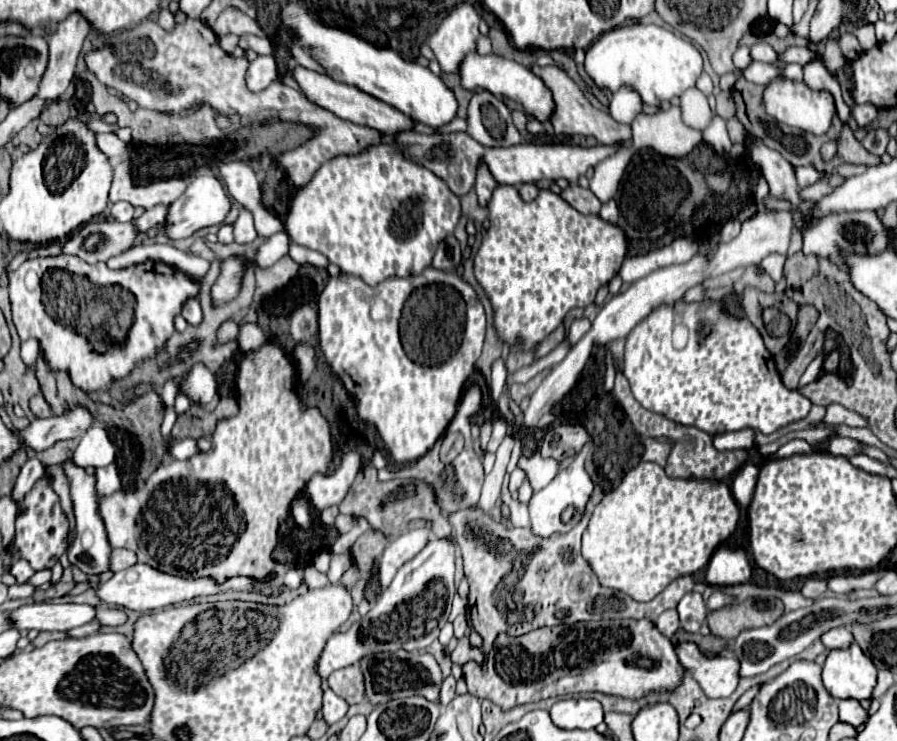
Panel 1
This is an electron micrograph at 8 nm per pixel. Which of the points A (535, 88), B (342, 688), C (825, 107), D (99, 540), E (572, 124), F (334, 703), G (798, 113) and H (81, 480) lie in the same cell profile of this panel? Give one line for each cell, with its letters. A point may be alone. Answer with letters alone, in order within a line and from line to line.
A
B
C G
D H
E
F

